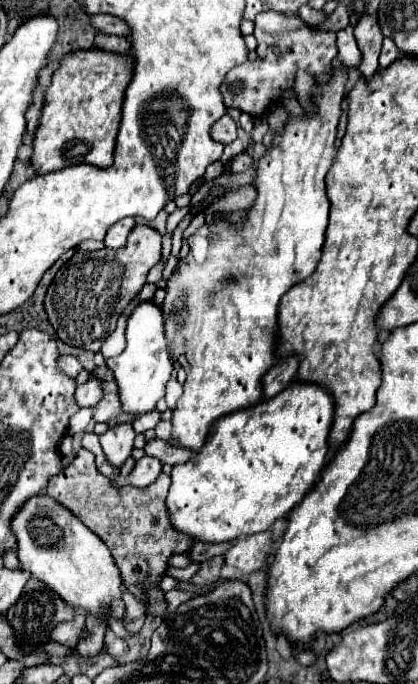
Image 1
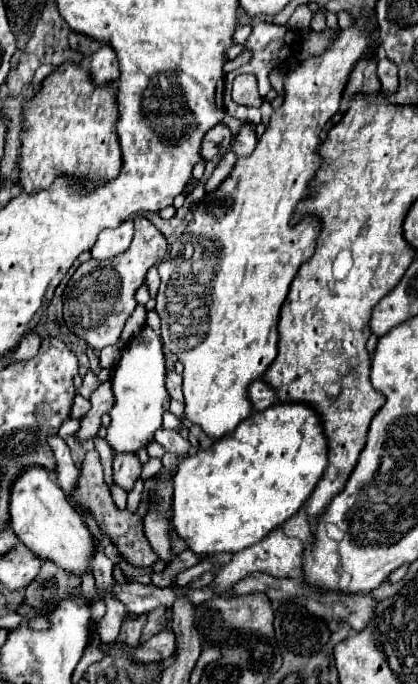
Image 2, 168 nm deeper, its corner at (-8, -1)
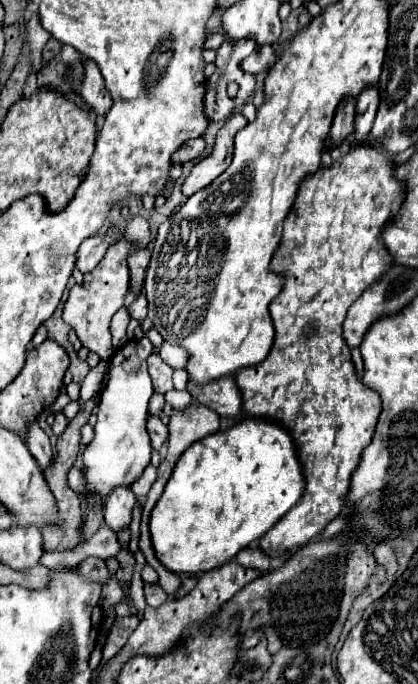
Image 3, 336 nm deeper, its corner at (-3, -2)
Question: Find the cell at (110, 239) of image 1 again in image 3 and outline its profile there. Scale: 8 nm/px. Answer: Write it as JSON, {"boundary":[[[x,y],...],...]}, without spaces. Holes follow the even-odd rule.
{"boundary":[[[110,229],[106,235],[92,235],[84,239],[76,253],[76,269],[80,273],[90,273],[104,257],[104,251],[108,249],[108,243],[112,237],[114,237],[114,231]]]}

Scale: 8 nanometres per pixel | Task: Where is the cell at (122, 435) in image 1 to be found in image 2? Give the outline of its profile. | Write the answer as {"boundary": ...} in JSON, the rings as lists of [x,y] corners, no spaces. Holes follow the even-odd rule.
{"boundary":[[[115,454],[113,458],[113,480],[123,486],[125,490],[131,490],[135,480],[141,474],[141,462],[137,454]]]}

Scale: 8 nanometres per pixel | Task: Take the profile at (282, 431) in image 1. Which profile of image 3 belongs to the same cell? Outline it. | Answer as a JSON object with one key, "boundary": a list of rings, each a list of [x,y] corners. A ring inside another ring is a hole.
{"boundary":[[[240,419],[230,427],[222,441],[214,443],[212,435],[192,443],[178,459],[166,489],[150,513],[150,537],[158,561],[172,573],[202,575],[238,555],[258,541],[276,521],[286,515],[304,491],[304,471],[296,461],[296,447],[288,431],[264,419]]]}

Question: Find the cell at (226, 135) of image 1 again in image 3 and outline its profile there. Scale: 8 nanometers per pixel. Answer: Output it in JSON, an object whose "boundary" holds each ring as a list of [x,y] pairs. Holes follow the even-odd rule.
{"boundary":[[[196,137],[188,143],[184,143],[184,147],[180,147],[174,155],[172,155],[172,163],[186,163],[186,161],[192,161],[196,159],[198,155],[202,155],[204,151],[204,139],[202,137]]]}

